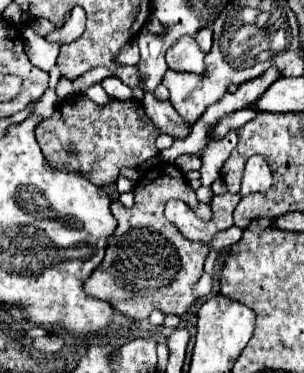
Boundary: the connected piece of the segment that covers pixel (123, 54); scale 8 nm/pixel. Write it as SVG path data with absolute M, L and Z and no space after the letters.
M130 41L130 43L124 45L124 49L120 49L116 61L118 61L118 65L136 65L138 59L140 59L140 55L138 55L138 45L136 45L134 41Z

